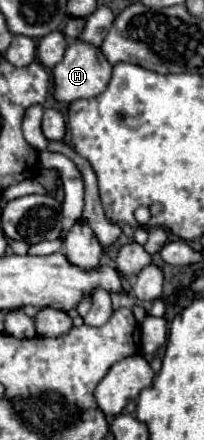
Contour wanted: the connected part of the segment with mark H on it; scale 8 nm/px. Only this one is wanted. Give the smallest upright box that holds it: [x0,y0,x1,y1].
[52,40,112,104]

